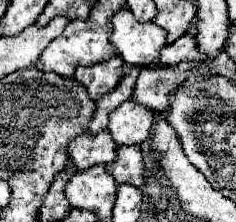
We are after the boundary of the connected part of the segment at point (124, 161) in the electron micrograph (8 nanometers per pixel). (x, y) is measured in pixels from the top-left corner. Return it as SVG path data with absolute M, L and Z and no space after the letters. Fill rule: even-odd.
M139 145L131 147L119 147L117 149L117 161L107 165L107 171L115 177L117 183L129 183L135 187L143 187L145 177L143 177L143 155Z

